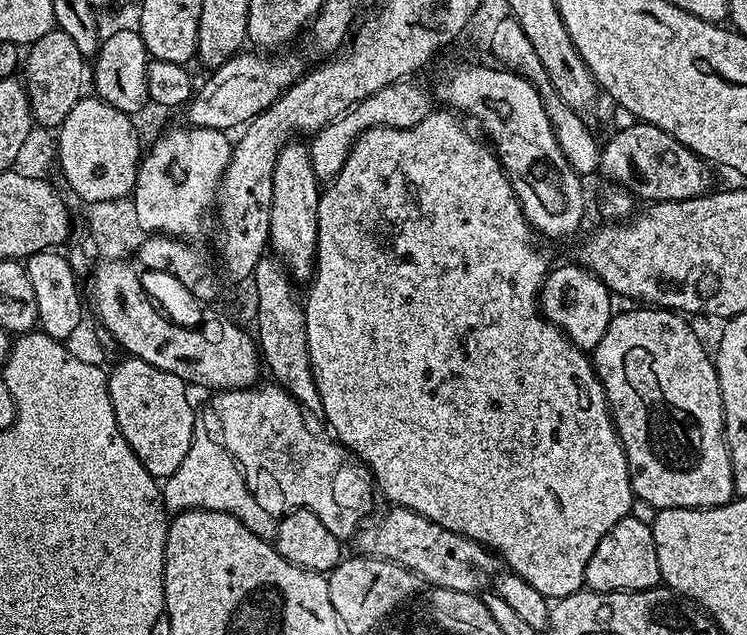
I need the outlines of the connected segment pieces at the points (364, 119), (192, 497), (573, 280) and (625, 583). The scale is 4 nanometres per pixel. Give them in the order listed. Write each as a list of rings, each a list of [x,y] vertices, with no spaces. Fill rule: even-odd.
[[[401,82],[392,85],[391,88],[378,90],[378,94],[366,98],[361,104],[355,104],[344,115],[339,116],[337,120],[330,122],[321,132],[311,137],[308,153],[312,159],[317,180],[331,181],[332,177],[338,174],[338,170],[342,170],[354,142],[366,129],[409,128],[422,122],[422,118],[426,118],[428,113],[433,111],[434,100],[430,92],[412,83],[416,82]]]
[[[198,430],[192,436],[189,453],[173,475],[168,476],[161,487],[161,500],[167,513],[175,514],[190,509],[210,509],[220,511],[220,484],[228,484],[228,476],[236,476],[232,484],[245,484],[243,469],[232,459],[228,451],[213,436]],[[224,476],[224,480],[220,480]]]
[[[579,263],[564,264],[561,268],[553,267],[544,278],[544,285],[540,287],[538,301],[544,319],[558,326],[585,350],[594,350],[598,342],[602,342],[602,334],[606,334],[606,326],[610,326],[614,315],[612,308],[613,293],[600,281],[600,277]]]
[[[636,514],[623,516],[598,542],[586,566],[584,583],[593,592],[637,592],[657,587],[661,583],[660,567],[651,523],[639,520]]]

